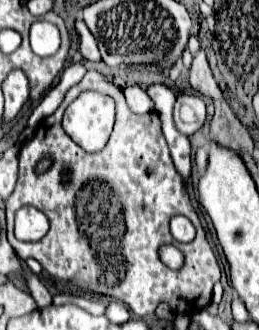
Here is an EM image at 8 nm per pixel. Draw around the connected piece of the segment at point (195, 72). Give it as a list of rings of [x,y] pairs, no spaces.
[[[200,49],[194,59],[192,59],[192,67],[190,67],[190,85],[200,91],[202,95],[208,95],[214,99],[214,95],[222,95],[222,91],[218,89],[218,83],[212,77],[212,71],[208,67],[204,49]]]

